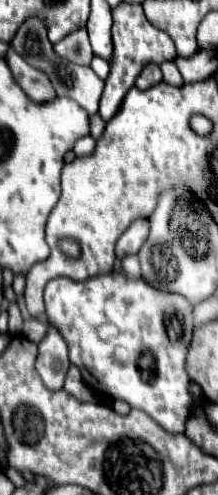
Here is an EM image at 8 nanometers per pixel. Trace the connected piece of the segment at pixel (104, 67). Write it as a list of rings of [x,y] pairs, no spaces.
[[[94,56],[94,60],[92,60],[90,68],[96,72],[96,76],[98,76],[98,78],[102,78],[102,80],[106,80],[106,78],[108,78],[110,66],[108,66],[108,62],[106,62],[106,60],[102,60],[100,56]]]

